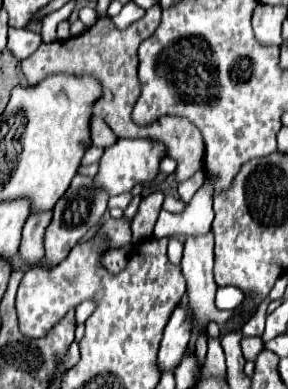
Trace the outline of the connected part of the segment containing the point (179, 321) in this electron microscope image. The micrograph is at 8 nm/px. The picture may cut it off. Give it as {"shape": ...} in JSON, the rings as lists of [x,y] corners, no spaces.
{"shape":[[[178,306],[166,324],[164,338],[160,342],[160,352],[158,352],[160,372],[172,372],[180,364],[180,360],[186,354],[190,330],[192,330],[192,320],[186,314],[186,310]]]}

